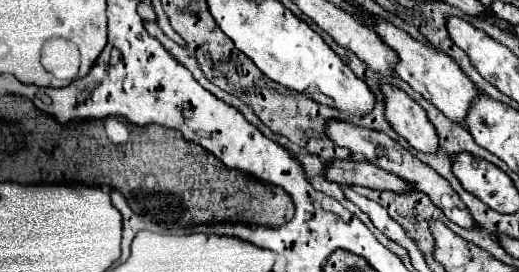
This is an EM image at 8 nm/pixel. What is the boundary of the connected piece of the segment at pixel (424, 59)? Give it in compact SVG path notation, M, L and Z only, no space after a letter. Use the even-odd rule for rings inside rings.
M378 19L378 21L374 21L372 29L398 55L398 63L394 67L394 73L402 81L406 81L414 91L422 93L422 97L426 101L430 101L434 107L438 107L448 119L452 119L454 123L462 123L468 109L470 109L472 99L480 93L480 89L472 81L468 81L468 77L462 73L462 69L446 53L442 53L430 45L424 45L422 41L410 37L410 33L406 33L404 29L396 27L390 21Z

